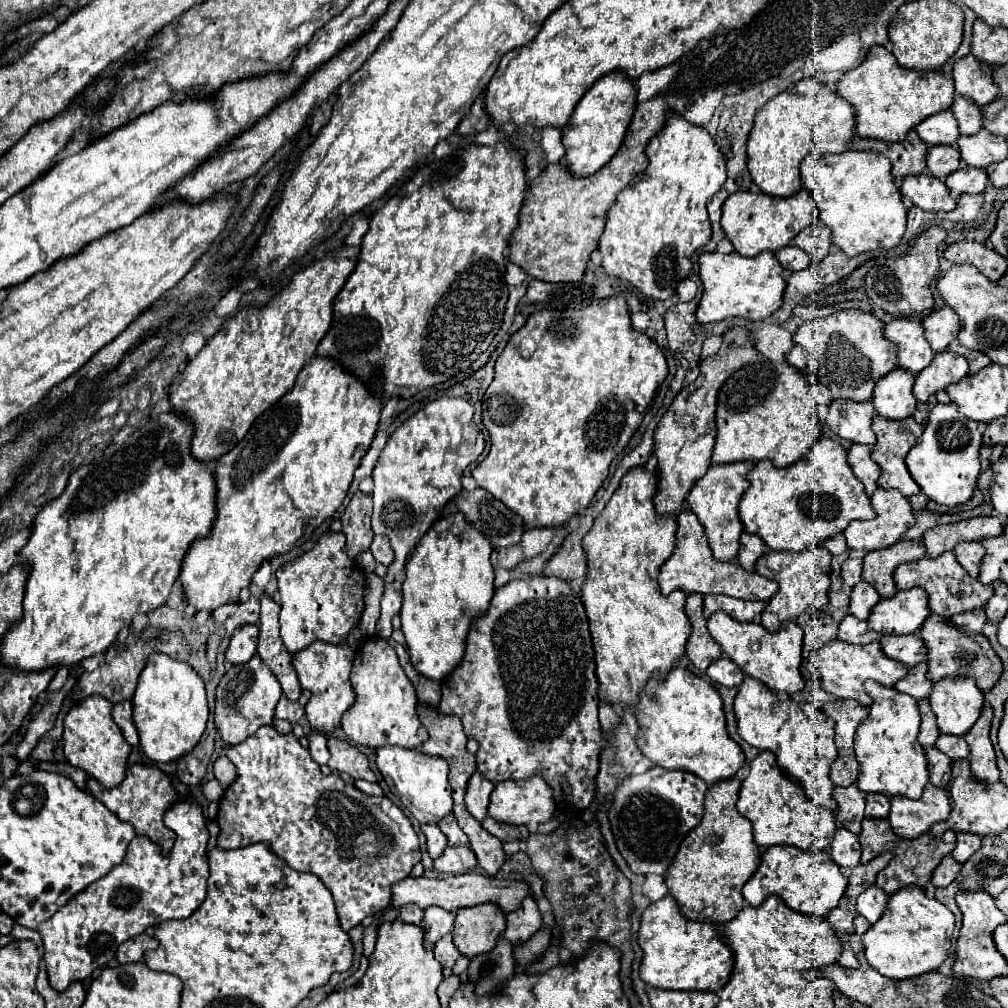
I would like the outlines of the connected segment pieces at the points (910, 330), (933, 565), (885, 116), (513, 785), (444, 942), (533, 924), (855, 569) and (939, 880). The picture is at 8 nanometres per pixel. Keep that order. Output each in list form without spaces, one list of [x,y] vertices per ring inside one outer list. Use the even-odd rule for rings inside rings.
[[[896,318],[884,326],[884,334],[898,346],[898,366],[918,374],[924,370],[934,352],[924,336],[924,328],[914,318]]]
[[[954,552],[940,554],[938,558],[926,556],[926,558],[920,558],[916,562],[904,562],[898,566],[898,574],[894,570],[894,582],[896,582],[898,590],[910,590],[914,586],[924,588],[930,596],[930,610],[938,616],[944,616],[944,618],[982,608],[982,606],[986,606],[988,598],[994,594],[992,586],[986,586],[980,580],[972,580],[968,576],[968,572],[958,564]]]
[[[884,46],[870,48],[866,60],[848,70],[838,82],[838,94],[856,110],[856,134],[884,142],[902,142],[924,118],[944,112],[954,100],[954,82],[942,72],[914,72],[900,68]]]
[[[528,778],[528,780],[516,780],[516,782],[500,782],[494,786],[492,796],[490,796],[490,806],[488,806],[488,816],[502,824],[512,824],[512,826],[534,826],[534,824],[544,824],[552,820],[556,812],[556,802],[552,798],[552,788],[540,778]]]
[[[446,934],[444,938],[440,938],[436,944],[434,944],[434,956],[436,960],[444,966],[444,968],[454,968],[456,960],[462,956],[460,950],[454,946],[452,942],[452,934]]]
[[[526,898],[518,910],[506,916],[506,932],[504,938],[516,948],[528,942],[538,930],[542,930],[542,916],[534,902],[534,898]]]
[[[848,558],[842,564],[842,578],[850,588],[854,588],[862,580],[860,574],[862,574],[862,558]]]
[[[950,854],[938,864],[938,868],[934,870],[934,874],[932,874],[932,884],[938,888],[944,888],[944,886],[948,886],[950,882],[954,882],[954,878],[956,878],[956,874],[960,872],[960,868],[962,868],[962,864],[960,862],[956,862]]]

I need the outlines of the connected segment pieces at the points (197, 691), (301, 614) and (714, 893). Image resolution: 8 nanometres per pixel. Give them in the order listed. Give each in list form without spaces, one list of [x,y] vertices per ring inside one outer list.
[[[150,654],[146,668],[142,670],[134,694],[134,724],[138,728],[140,736],[140,748],[142,752],[152,760],[152,762],[172,762],[178,760],[180,756],[188,754],[202,738],[208,722],[208,700],[206,700],[206,690],[204,682],[198,676],[198,672],[186,664],[178,662],[166,654]]]
[[[342,532],[324,534],[316,546],[304,556],[286,562],[276,572],[278,592],[282,596],[280,638],[290,654],[322,640],[330,644],[346,644],[348,634],[358,628],[364,612],[364,572],[346,556]]]
[[[722,780],[708,788],[706,810],[700,824],[682,840],[670,868],[666,870],[666,886],[688,920],[724,924],[742,908],[742,886],[754,874],[760,862],[758,846],[752,840],[752,822],[736,810],[740,780]]]

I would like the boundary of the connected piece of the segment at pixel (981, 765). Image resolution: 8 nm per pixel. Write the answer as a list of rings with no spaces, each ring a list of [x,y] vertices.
[[[986,702],[982,708],[980,718],[976,720],[976,724],[968,730],[968,734],[964,736],[968,746],[970,746],[970,772],[972,776],[976,776],[982,782],[998,782],[1000,780],[1000,772],[996,768],[996,756],[994,756],[994,748],[990,744],[990,722],[992,722],[992,706]]]

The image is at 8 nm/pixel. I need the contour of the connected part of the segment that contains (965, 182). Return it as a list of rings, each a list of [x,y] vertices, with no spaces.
[[[962,166],[954,174],[946,176],[946,186],[958,194],[964,192],[980,194],[984,192],[986,182],[988,182],[988,174],[982,168],[972,168],[972,166]]]

